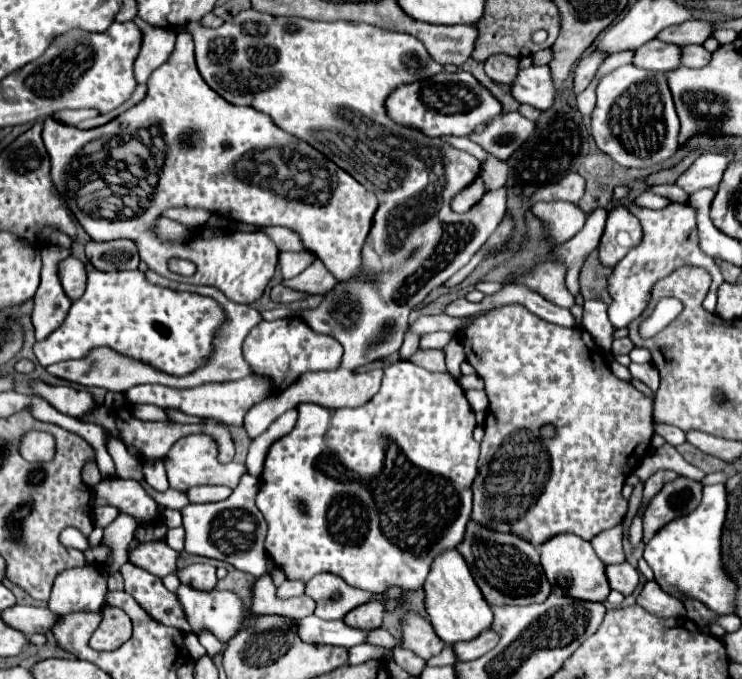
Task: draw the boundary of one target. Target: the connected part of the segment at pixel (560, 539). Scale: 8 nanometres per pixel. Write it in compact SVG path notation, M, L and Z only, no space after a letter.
M563 533L555 539L549 539L541 547L541 565L547 573L547 579L553 587L553 593L567 595L581 601L593 601L593 603L605 603L607 595L611 593L607 575L605 575L605 563L597 557L591 543L585 539L579 539L577 535Z

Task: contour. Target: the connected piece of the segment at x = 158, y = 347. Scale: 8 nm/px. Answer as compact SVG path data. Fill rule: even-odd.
M93 269L83 297L73 301L61 327L45 341L35 343L35 357L47 367L65 359L85 359L93 349L109 347L119 355L181 377L209 361L215 331L225 321L223 307L211 297L153 285L139 269L109 273Z

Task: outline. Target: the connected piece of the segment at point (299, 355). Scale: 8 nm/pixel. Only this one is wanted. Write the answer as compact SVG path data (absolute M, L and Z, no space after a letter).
M287 317L279 321L263 321L259 323L243 342L243 357L255 373L267 375L273 379L273 391L287 389L297 377L305 371L319 371L319 369L335 369L339 367L343 349L341 343L329 335L319 335L305 325L303 319Z

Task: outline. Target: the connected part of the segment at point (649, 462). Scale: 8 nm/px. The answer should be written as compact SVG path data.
M667 443L656 449L652 455L647 455L639 463L635 473L639 475L641 481L647 481L655 471L659 470L672 470L679 475L687 475L691 479L697 479L697 481L701 481L705 477L705 473L701 469L697 469L685 461L676 448L667 445Z

